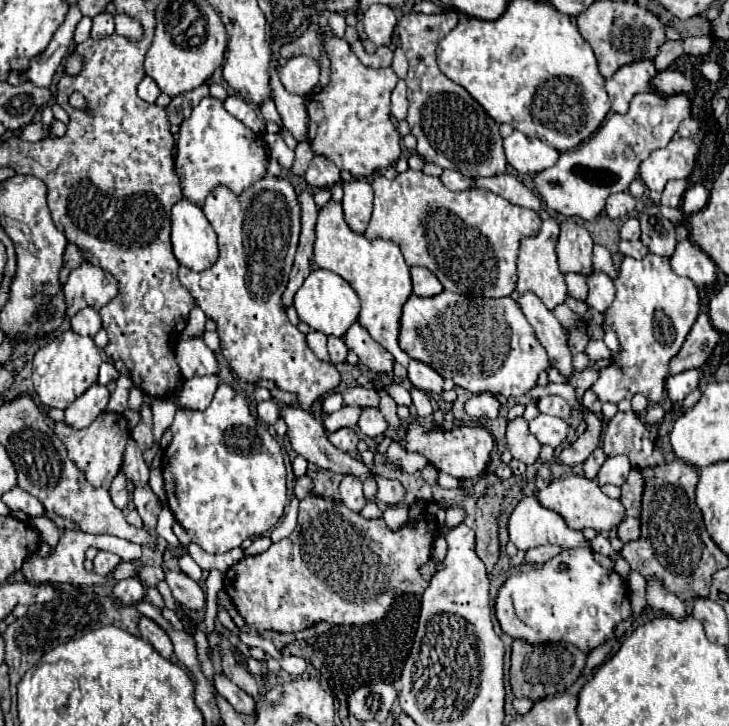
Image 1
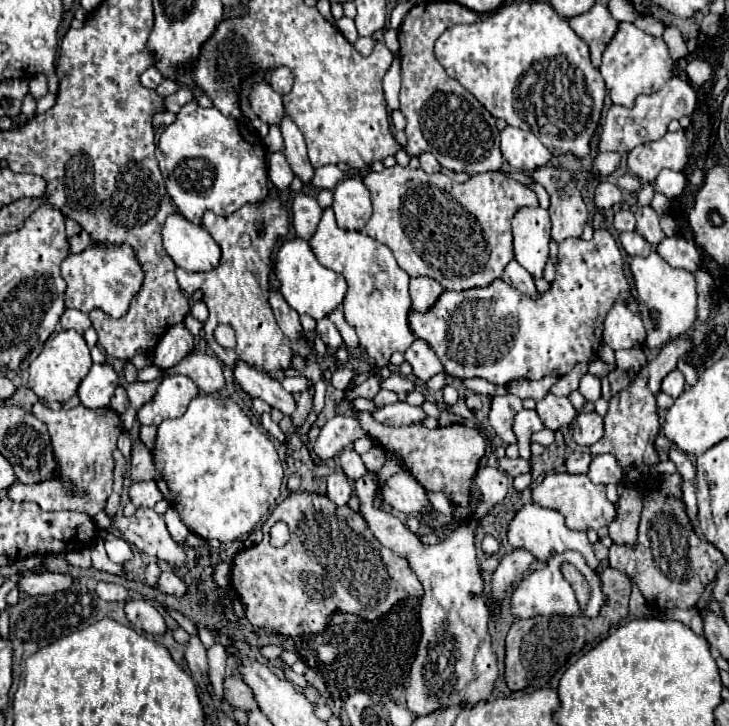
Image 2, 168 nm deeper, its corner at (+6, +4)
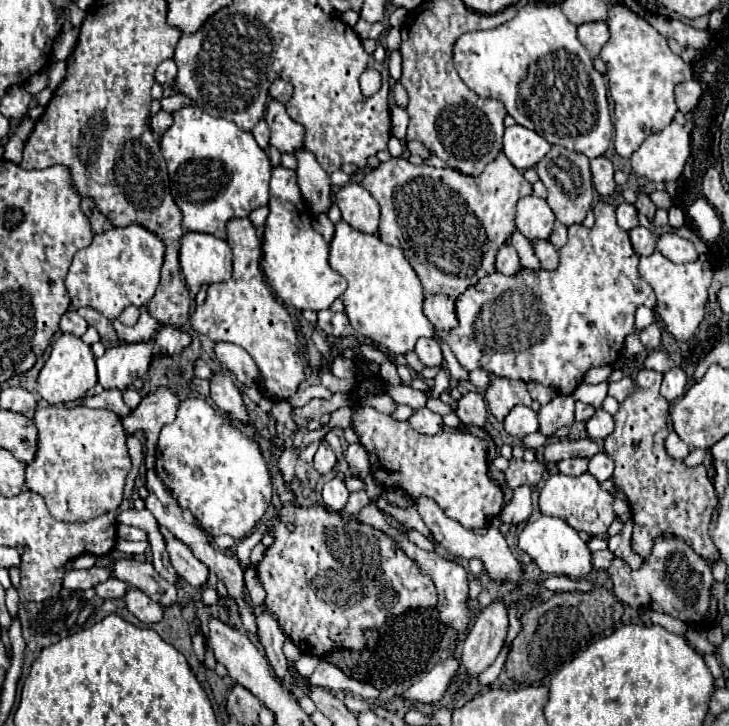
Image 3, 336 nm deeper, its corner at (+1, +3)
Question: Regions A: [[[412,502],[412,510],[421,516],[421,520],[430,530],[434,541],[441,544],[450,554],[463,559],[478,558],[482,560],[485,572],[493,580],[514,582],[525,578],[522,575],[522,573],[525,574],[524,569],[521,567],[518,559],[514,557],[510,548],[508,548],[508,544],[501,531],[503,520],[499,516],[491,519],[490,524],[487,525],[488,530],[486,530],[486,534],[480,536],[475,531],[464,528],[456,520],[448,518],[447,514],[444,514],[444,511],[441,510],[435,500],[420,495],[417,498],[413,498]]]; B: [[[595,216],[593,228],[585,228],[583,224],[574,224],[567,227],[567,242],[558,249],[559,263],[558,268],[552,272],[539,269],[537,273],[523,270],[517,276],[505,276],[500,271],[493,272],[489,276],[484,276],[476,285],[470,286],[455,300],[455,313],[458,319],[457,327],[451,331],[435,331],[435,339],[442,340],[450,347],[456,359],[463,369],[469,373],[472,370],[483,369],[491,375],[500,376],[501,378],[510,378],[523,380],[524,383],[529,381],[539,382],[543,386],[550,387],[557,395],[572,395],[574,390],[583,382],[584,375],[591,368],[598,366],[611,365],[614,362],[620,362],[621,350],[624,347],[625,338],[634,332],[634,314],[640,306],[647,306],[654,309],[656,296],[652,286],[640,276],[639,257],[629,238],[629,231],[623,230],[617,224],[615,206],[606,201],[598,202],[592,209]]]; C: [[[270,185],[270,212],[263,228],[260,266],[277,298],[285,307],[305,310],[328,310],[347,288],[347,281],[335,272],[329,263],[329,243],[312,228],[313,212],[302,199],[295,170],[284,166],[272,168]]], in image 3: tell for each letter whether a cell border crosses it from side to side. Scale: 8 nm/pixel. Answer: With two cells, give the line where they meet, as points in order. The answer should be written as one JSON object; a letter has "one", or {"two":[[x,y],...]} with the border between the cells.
{"A":"one","B":"one","C":"one"}

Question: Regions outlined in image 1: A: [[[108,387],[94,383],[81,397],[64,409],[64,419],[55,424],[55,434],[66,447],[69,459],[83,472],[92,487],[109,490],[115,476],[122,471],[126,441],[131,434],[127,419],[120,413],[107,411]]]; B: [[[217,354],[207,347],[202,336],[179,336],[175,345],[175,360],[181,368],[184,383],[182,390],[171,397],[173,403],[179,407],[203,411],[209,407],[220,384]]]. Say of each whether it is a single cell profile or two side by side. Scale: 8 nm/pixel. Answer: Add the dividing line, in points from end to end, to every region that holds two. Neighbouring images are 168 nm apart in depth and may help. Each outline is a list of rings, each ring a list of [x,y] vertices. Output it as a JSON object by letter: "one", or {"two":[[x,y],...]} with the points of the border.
{"A":{"two":[[105,409],[87,426],[82,428],[72,428],[62,419]]},"B":{"two":[[217,374],[196,375],[184,380]]}}

